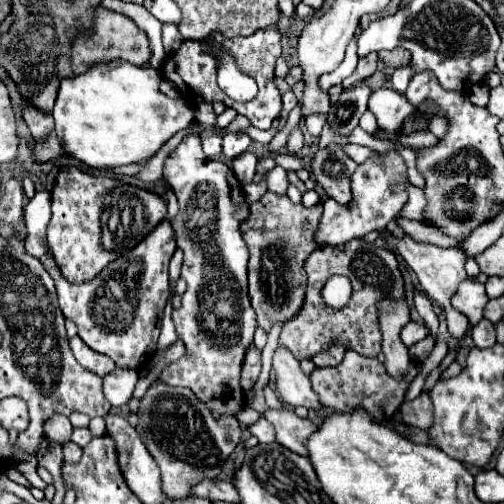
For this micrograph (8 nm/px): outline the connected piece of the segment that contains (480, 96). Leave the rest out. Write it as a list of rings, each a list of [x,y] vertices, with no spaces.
[[[477,84],[477,86],[471,86],[469,90],[469,100],[475,104],[475,106],[481,106],[485,108],[487,102],[489,102],[489,86],[487,84]]]

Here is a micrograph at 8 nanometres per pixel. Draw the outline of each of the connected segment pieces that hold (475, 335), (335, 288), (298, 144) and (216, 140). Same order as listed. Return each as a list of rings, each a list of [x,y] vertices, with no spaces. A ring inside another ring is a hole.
[[[481,320],[471,330],[471,338],[477,348],[491,348],[495,344],[495,326],[489,320]]]
[[[345,276],[329,278],[325,288],[323,288],[323,298],[333,308],[345,306],[345,302],[349,302],[349,298],[351,298],[351,282],[349,282],[349,278],[345,278]]]
[[[293,128],[293,130],[291,130],[291,134],[289,134],[289,138],[287,138],[285,150],[287,150],[287,154],[293,154],[293,156],[297,156],[297,154],[301,152],[303,144],[305,144],[305,136],[303,136],[301,128]]]
[[[211,134],[211,136],[203,136],[201,138],[201,146],[205,156],[209,158],[217,158],[221,154],[221,136],[219,134]]]

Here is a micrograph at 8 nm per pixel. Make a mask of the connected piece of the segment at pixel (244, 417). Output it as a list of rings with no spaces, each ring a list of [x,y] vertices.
[[[248,404],[243,405],[243,408],[237,413],[237,420],[240,424],[245,424],[247,427],[258,421],[260,415],[253,410]]]

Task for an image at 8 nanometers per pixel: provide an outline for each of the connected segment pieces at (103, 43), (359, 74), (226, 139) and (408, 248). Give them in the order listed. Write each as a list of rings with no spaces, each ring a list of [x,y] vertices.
[[[99,6],[93,36],[89,36],[89,38],[85,38],[85,42],[77,42],[77,46],[73,46],[73,72],[85,74],[97,62],[109,62],[109,60],[127,60],[137,66],[143,66],[149,62],[149,58],[151,58],[151,48],[149,48],[147,34],[131,18],[111,12],[111,10],[103,10]]]
[[[369,54],[369,58],[359,60],[357,70],[355,70],[349,78],[345,78],[345,80],[343,80],[343,88],[351,88],[353,84],[357,84],[357,82],[361,82],[361,80],[369,78],[375,70],[377,70],[377,54]]]
[[[225,134],[223,136],[223,158],[225,162],[235,160],[239,154],[243,154],[251,144],[251,138],[247,134]]]
[[[407,234],[401,240],[395,238],[395,236],[387,236],[385,242],[387,242],[387,250],[389,252],[393,252],[395,256],[401,256],[407,262],[407,266],[413,268],[413,272],[417,274],[419,284],[425,290],[425,294],[435,304],[439,304],[443,308],[451,336],[455,340],[459,340],[469,330],[469,322],[467,322],[467,318],[461,312],[457,312],[451,306],[451,296],[455,294],[459,282],[467,278],[467,274],[465,274],[465,260],[467,260],[467,256],[465,256],[465,252],[459,250],[459,248],[439,248],[439,246],[433,246],[433,244],[421,244],[421,242],[415,242]]]

